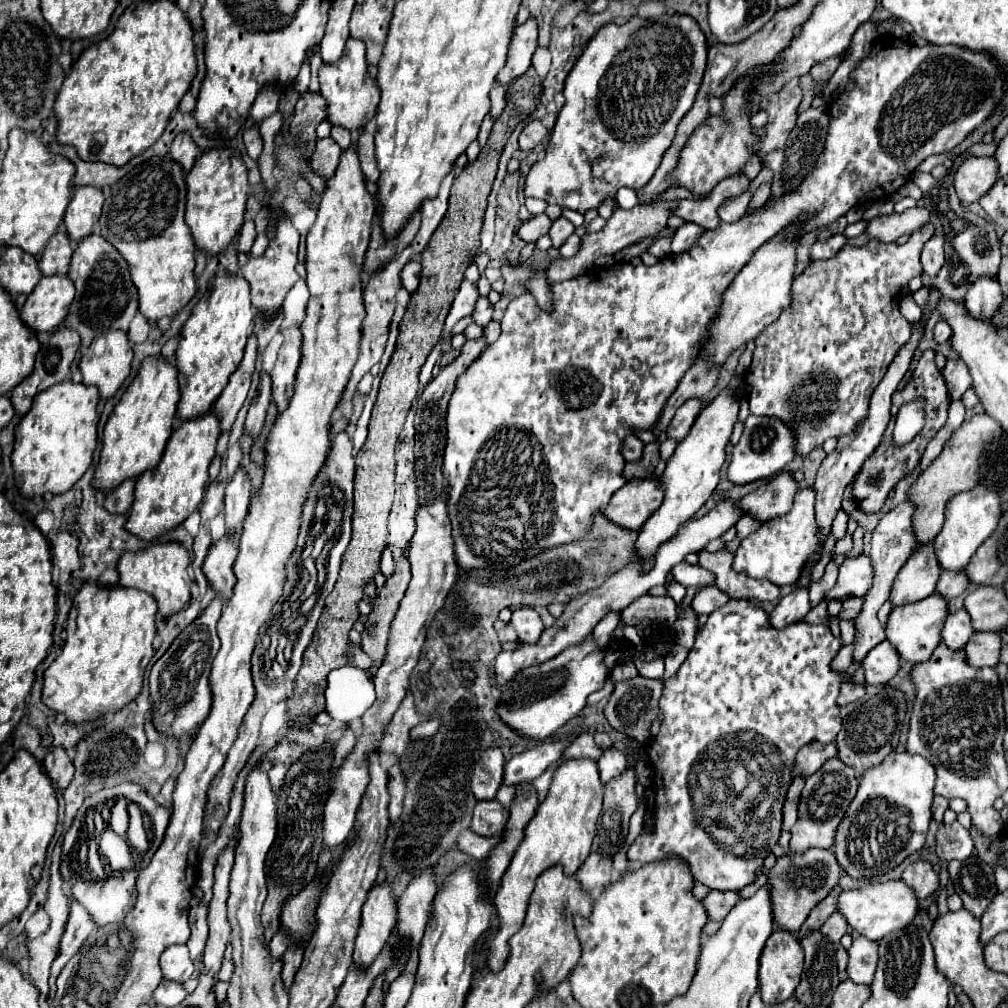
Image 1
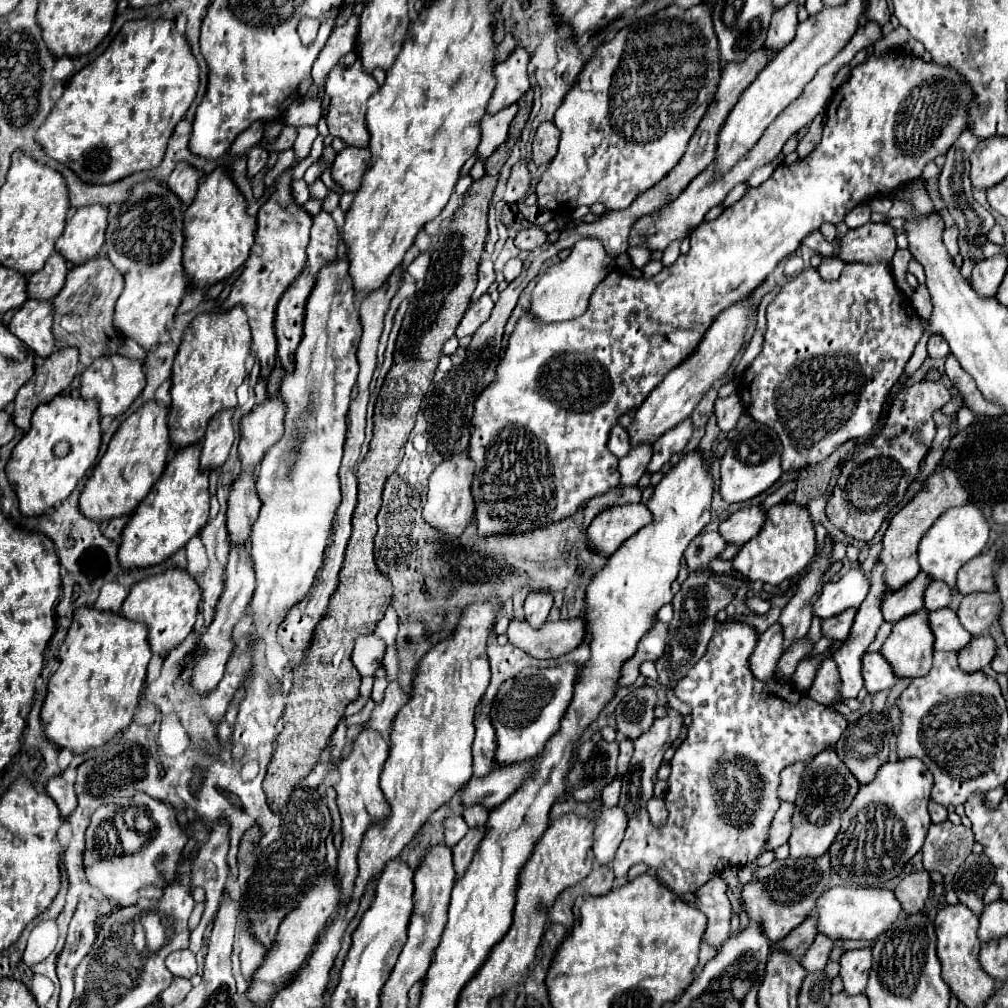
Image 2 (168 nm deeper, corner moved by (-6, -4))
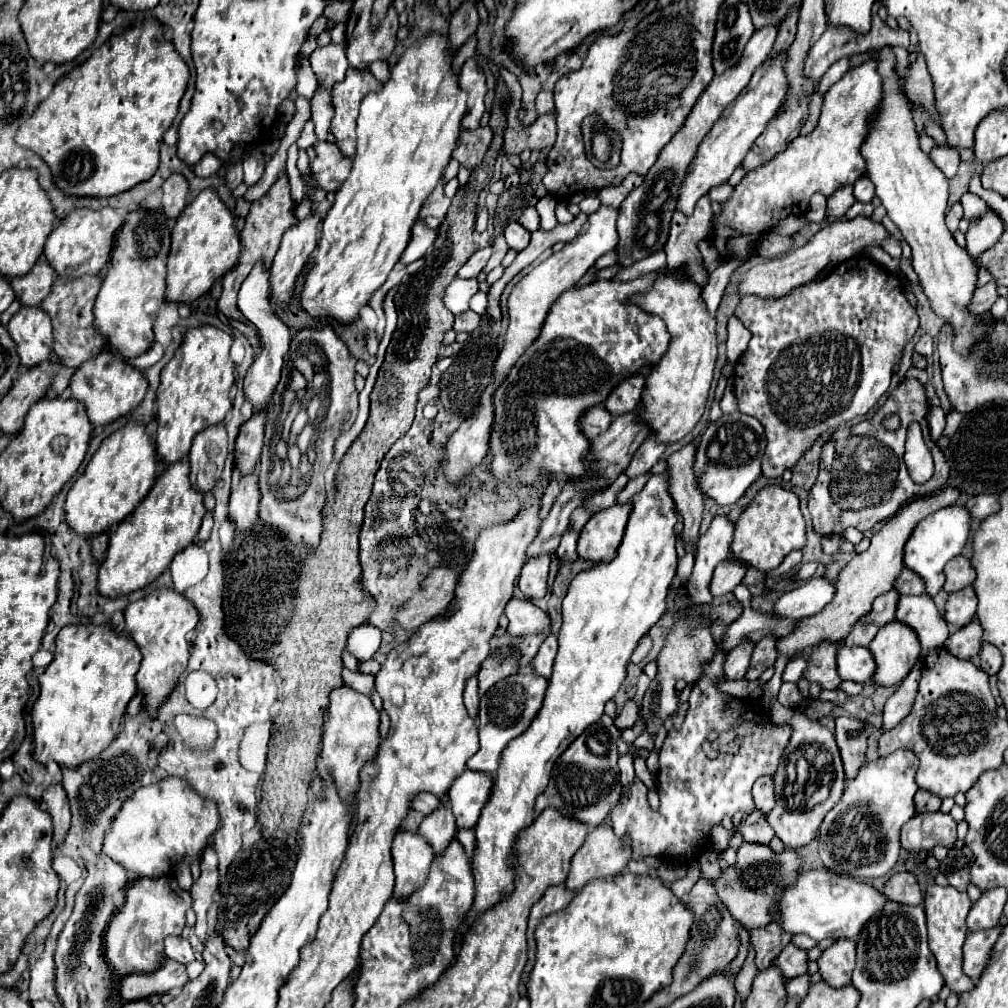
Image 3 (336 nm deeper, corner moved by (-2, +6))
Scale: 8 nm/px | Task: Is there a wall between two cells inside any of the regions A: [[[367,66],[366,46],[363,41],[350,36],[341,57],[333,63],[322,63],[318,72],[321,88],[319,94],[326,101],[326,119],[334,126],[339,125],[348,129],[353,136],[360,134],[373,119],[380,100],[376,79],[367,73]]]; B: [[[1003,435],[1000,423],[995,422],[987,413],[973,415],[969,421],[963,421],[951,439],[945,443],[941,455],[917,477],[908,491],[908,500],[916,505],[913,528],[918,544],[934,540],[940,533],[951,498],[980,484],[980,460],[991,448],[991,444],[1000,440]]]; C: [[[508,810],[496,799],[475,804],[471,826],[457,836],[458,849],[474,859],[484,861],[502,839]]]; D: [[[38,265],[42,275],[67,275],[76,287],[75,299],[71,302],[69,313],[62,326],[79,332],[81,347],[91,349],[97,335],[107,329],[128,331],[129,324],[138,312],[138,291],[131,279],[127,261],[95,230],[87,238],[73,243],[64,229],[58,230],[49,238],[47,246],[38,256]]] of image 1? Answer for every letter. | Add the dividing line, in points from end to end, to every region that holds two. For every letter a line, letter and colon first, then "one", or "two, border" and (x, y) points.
A: one
B: one
C: two, border (470, 827), (482, 836), (490, 837), (501, 834)
D: two, border (73, 243), (70, 258), (67, 273)

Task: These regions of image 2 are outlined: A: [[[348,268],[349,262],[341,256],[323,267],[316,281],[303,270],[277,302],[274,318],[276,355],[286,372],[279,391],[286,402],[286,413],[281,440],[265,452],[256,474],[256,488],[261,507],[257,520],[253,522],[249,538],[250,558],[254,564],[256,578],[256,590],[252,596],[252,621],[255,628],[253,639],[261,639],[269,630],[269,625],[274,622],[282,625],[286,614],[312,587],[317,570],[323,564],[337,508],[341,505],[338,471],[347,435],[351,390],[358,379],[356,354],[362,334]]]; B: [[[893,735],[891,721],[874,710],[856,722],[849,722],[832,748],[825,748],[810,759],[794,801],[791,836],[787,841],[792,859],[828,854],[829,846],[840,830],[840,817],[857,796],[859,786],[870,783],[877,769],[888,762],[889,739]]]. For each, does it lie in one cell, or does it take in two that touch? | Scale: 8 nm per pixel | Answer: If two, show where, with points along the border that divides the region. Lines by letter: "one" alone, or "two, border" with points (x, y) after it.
A: two, border (316, 281), (305, 303), (302, 335), (295, 351), (294, 367), (286, 373)
B: two, border (832, 747), (852, 776), (860, 784)

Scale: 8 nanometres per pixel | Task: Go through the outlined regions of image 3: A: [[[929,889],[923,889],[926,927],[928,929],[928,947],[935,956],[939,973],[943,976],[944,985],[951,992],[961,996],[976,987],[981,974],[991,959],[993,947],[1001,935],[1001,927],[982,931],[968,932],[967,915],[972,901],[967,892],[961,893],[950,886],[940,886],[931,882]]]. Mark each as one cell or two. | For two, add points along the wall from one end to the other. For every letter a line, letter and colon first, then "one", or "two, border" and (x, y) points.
A: two, border (968, 932), (961, 947), (962, 969), (975, 984)

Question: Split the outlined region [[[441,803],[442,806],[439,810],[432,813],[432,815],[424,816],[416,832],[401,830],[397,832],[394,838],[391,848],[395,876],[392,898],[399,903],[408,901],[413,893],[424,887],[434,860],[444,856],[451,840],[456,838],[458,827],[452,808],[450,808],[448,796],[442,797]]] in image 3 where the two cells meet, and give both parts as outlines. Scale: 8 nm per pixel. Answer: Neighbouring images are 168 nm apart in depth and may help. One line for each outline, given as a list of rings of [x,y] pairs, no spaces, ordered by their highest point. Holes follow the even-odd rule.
[[[448,796],[441,798],[442,806],[432,815],[424,816],[416,833],[429,844],[434,858],[444,856],[451,840],[456,838],[458,831]]]
[[[397,832],[391,848],[394,863],[393,900],[404,903],[424,887],[435,858],[428,843],[416,832]]]

